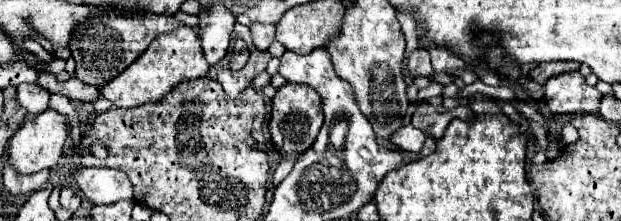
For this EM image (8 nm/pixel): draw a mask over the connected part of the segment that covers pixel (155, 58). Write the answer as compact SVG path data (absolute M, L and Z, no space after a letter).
M182 26L178 30L160 34L152 40L152 44L146 48L146 52L132 62L120 76L110 80L100 88L102 96L116 104L118 108L138 108L148 102L162 100L170 90L176 88L176 84L192 78L202 78L208 72L210 64L204 60L204 52L200 46L200 38L196 32L188 26Z

